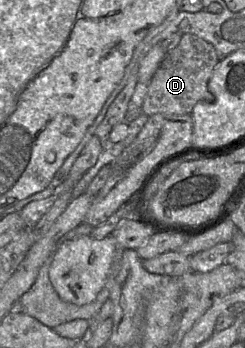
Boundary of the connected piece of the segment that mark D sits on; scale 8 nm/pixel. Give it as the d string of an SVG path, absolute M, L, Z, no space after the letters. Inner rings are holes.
M183 34L178 45L166 54L151 79L142 113L148 117L155 114L191 114L194 105L200 100L213 102L213 95L208 91L208 81L218 62L212 44L194 34Z

